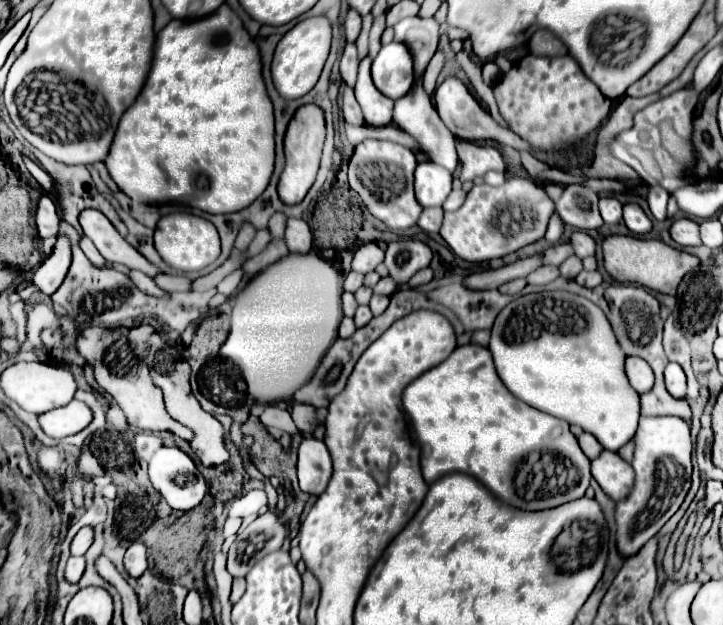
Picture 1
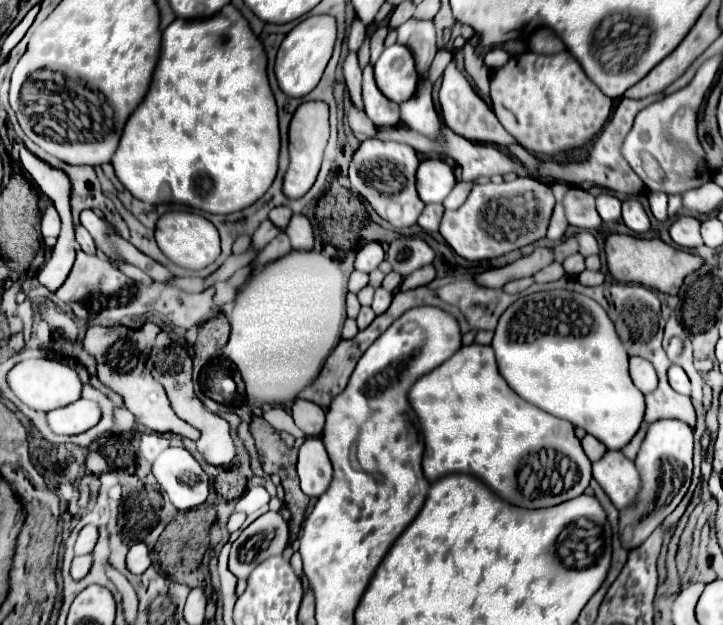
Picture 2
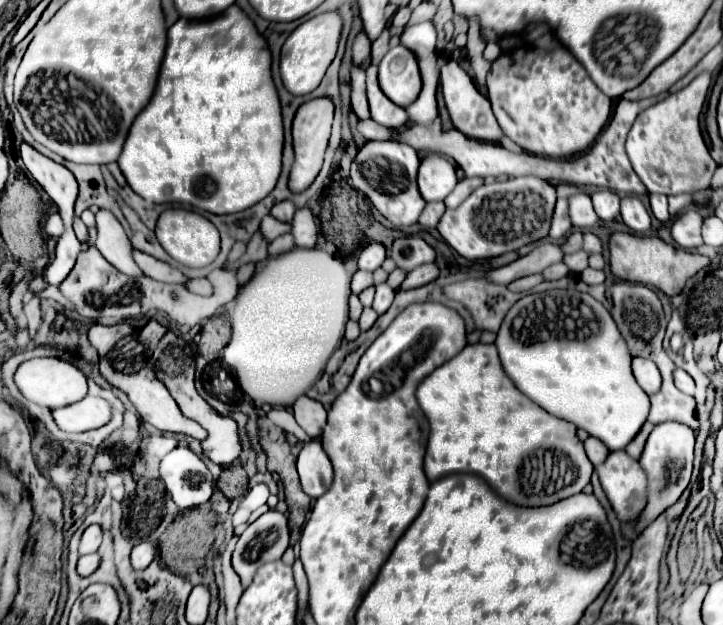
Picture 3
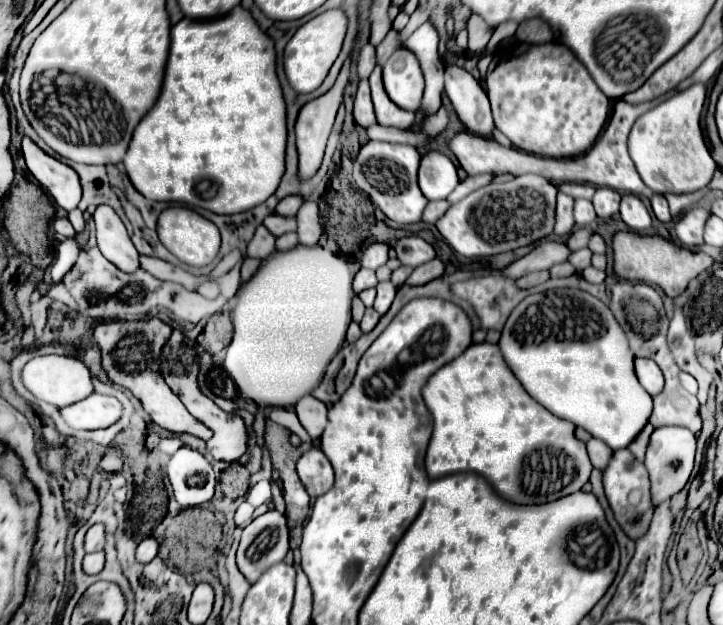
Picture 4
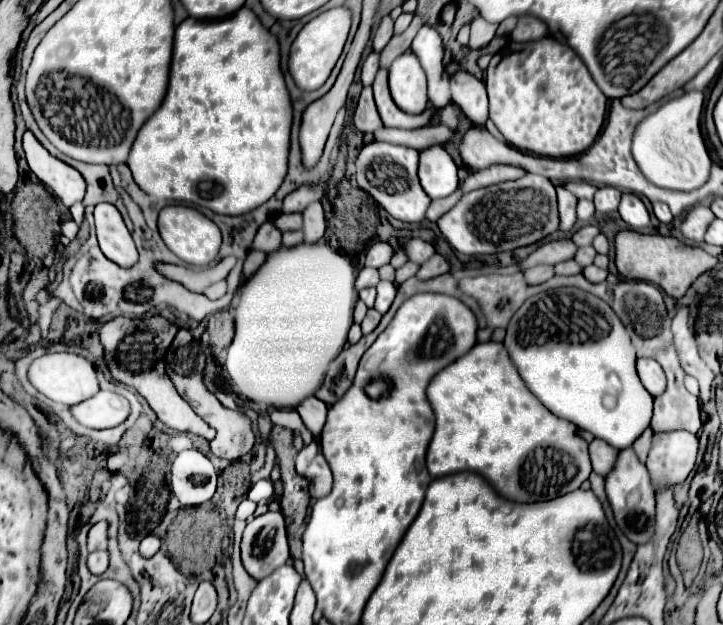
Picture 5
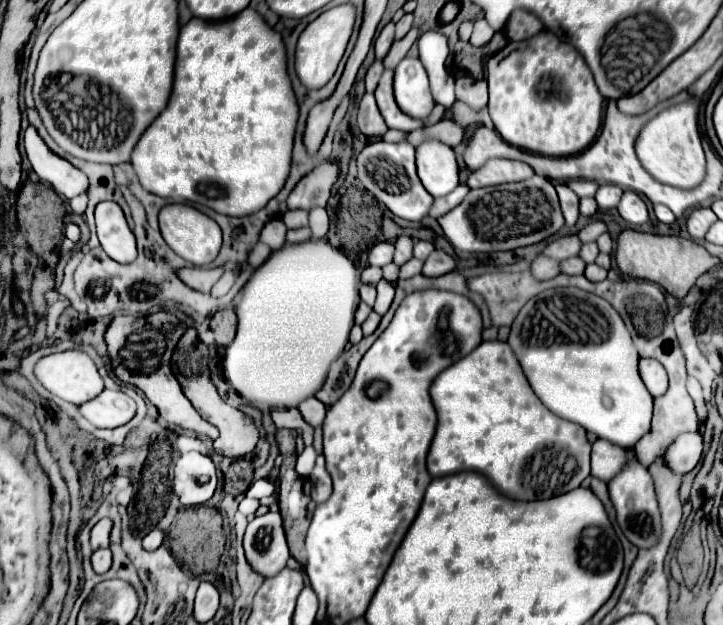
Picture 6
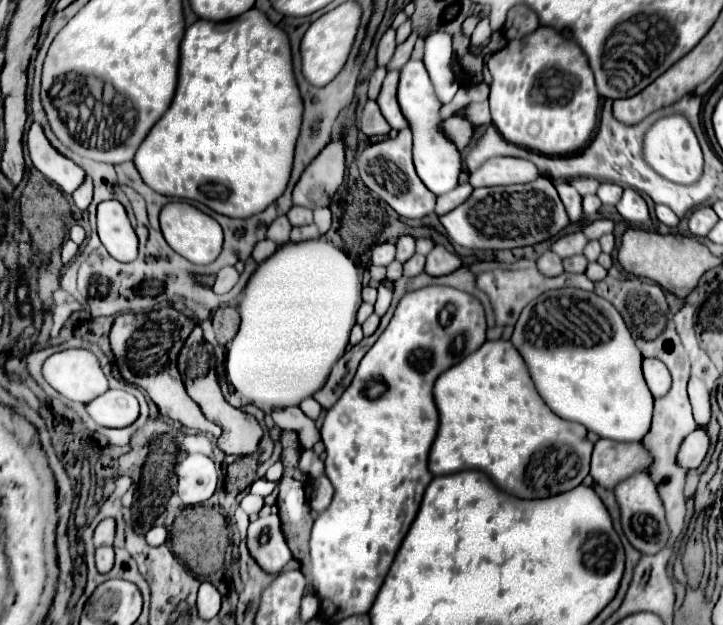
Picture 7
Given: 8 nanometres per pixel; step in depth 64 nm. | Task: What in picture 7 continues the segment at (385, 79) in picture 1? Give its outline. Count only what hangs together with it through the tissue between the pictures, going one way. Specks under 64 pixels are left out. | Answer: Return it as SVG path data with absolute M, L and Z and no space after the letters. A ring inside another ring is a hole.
M410 60L402 68L400 86L398 86L398 102L400 102L402 114L408 120L410 130L412 130L412 138L414 138L412 154L414 154L414 166L416 166L420 180L436 196L454 190L456 184L458 184L460 170L462 170L460 152L456 148L456 144L452 144L452 140L448 136L444 136L444 132L440 128L440 124L442 124L442 118L440 118L442 102L436 98L434 86L432 86L428 72L426 72L426 68L420 60Z

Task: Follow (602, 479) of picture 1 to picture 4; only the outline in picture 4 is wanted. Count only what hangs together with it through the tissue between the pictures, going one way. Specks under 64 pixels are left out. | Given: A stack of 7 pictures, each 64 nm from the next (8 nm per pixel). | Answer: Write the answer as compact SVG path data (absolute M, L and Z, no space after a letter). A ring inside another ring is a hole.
M616 450L608 468L604 470L604 490L614 512L616 522L626 532L628 538L638 540L648 532L652 520L652 500L650 500L650 480L642 462L638 462L630 450Z

